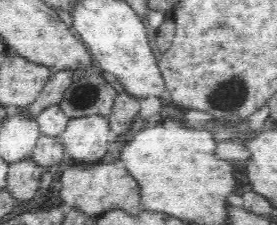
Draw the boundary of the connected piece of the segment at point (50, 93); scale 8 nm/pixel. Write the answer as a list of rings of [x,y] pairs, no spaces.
[[[72,69],[54,71],[46,85],[42,88],[42,91],[40,91],[38,99],[34,103],[27,105],[26,108],[22,108],[22,114],[37,117],[43,109],[59,104],[64,93],[66,93],[66,90],[73,82],[72,77],[74,77],[74,70]]]

